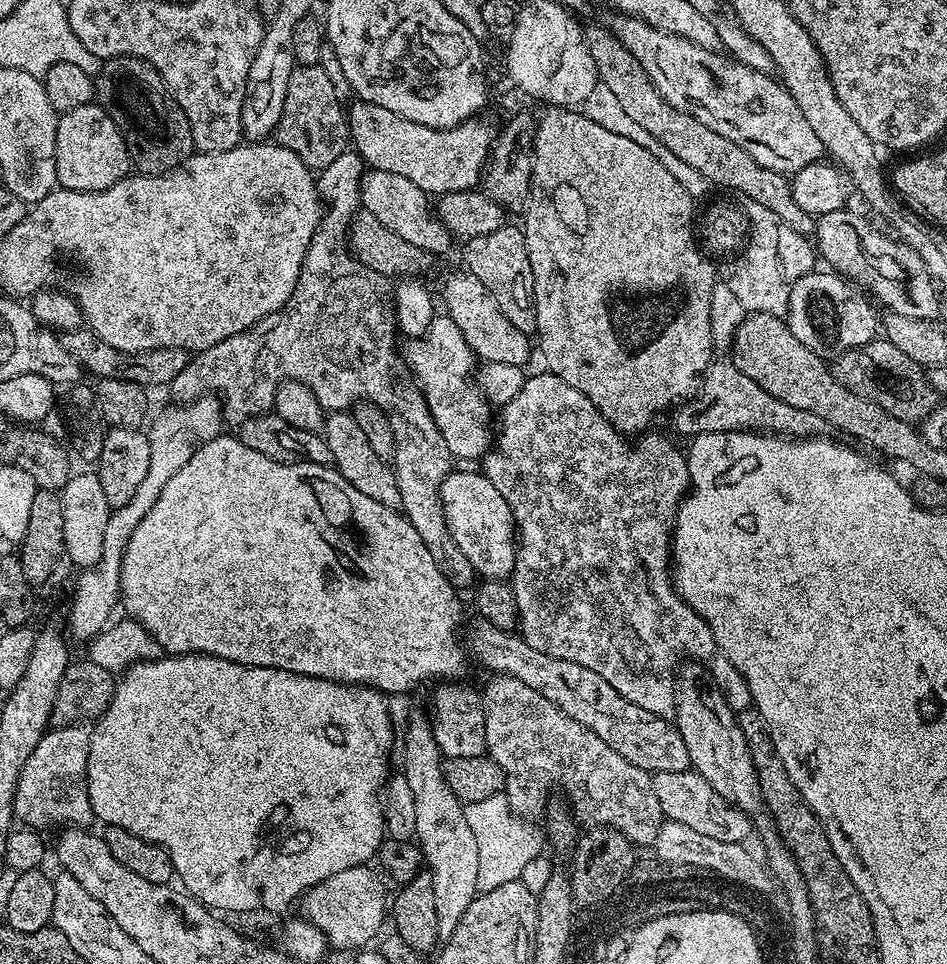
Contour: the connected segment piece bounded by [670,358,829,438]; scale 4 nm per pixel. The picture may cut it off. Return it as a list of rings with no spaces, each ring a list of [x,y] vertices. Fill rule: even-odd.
[[[716,358],[708,365],[700,381],[700,387],[695,396],[687,399],[682,404],[677,404],[671,409],[672,428],[680,436],[691,438],[701,436],[707,432],[763,432],[773,436],[785,438],[820,438],[829,431],[828,424],[818,415],[808,410],[800,410],[795,406],[790,406],[787,402],[782,402],[780,398],[768,394],[762,386],[753,379],[742,374],[728,358]]]

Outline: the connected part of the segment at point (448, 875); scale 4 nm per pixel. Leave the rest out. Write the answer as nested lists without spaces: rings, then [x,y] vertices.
[[[427,715],[414,717],[404,732],[402,774],[406,778],[406,782],[410,782],[410,790],[414,793],[414,811],[418,818],[414,840],[424,854],[423,863],[426,865],[427,871],[432,874],[434,906],[438,913],[438,930],[441,937],[447,938],[450,934],[454,934],[458,922],[462,922],[462,916],[466,914],[470,902],[478,894],[481,885],[478,882],[478,841],[475,840],[474,833],[470,830],[470,822],[466,822],[465,805],[447,785],[443,766],[444,760],[440,754],[440,747],[432,733],[431,719]]]

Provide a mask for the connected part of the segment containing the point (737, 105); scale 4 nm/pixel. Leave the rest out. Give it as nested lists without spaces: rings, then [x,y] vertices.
[[[624,14],[619,19],[614,25],[615,36],[634,54],[642,70],[646,70],[658,94],[666,98],[670,106],[698,118],[702,126],[710,126],[710,130],[718,130],[722,138],[730,138],[734,146],[742,146],[742,150],[746,150],[754,162],[766,166],[766,170],[791,174],[825,155],[818,134],[814,134],[810,122],[806,122],[802,110],[798,110],[798,102],[794,102],[783,83],[771,75],[755,72],[719,51],[658,30],[637,16]]]

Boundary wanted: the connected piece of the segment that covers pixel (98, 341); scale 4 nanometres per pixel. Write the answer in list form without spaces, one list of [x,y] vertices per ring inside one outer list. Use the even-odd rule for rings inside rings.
[[[87,326],[75,328],[73,332],[59,333],[59,337],[62,342],[62,350],[66,350],[66,354],[70,354],[70,358],[74,358],[74,362],[78,362],[87,375],[89,372],[92,378],[102,380],[111,376],[119,376],[120,379],[129,380],[135,384],[168,386],[171,385],[174,378],[178,378],[178,374],[182,374],[182,370],[186,370],[190,359],[189,353],[183,348],[159,348],[135,354],[119,352],[110,346],[110,342],[102,342],[102,338],[98,338],[98,334],[94,334]]]

